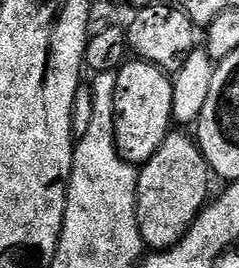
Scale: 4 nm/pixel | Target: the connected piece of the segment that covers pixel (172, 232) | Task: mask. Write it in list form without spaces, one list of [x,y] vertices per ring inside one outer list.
[[[168,133],[137,175],[137,223],[146,247],[160,252],[180,241],[210,197],[209,178],[209,165],[196,141],[190,135]]]

